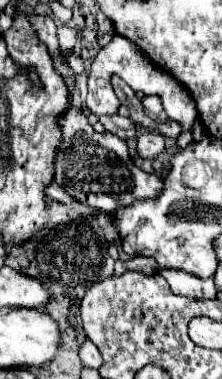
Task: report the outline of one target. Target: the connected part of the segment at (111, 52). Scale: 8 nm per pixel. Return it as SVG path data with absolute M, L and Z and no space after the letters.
M115 35L101 49L88 73L87 107L91 113L95 113L95 115L115 115L117 113L119 99L115 97L115 93L111 89L110 77L112 75L126 77L126 80L130 80L132 85L136 85L138 91L143 91L146 95L159 95L163 101L165 113L171 119L179 121L183 129L191 129L193 121L197 119L197 109L195 109L195 103L193 103L193 97L189 95L189 91L185 91L167 71L163 71L147 55L143 55L141 49L135 47L135 43L131 43L129 39L125 39L121 35Z

